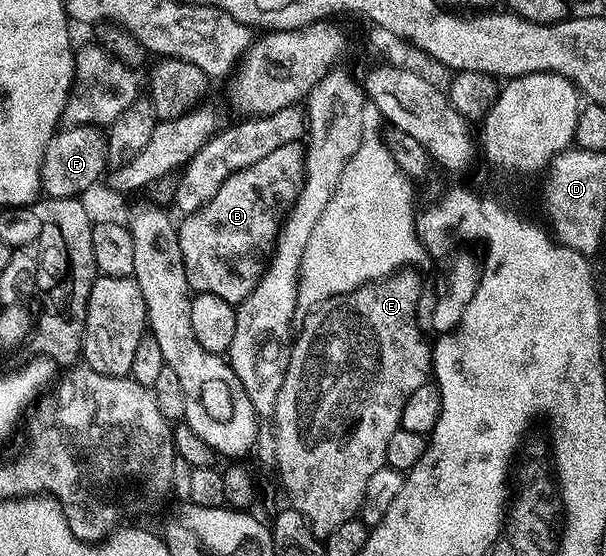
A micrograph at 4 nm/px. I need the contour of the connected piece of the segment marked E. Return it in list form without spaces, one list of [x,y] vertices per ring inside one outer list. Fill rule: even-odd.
[[[409,268],[404,272],[390,274],[388,278],[378,278],[375,282],[368,282],[365,286],[355,288],[346,294],[340,294],[320,303],[305,318],[305,323],[300,323],[299,333],[289,352],[289,367],[283,376],[283,388],[279,388],[279,400],[275,404],[271,415],[273,421],[273,458],[277,461],[277,474],[281,477],[281,486],[285,494],[290,498],[292,509],[301,513],[309,522],[313,535],[318,540],[324,540],[339,528],[339,524],[347,524],[347,520],[358,517],[361,513],[363,495],[367,493],[367,483],[371,476],[379,472],[386,464],[387,444],[391,441],[391,435],[401,429],[401,417],[403,408],[407,405],[407,399],[420,388],[424,382],[430,381],[433,369],[433,352],[430,343],[425,343],[423,330],[417,322],[416,305],[419,302],[419,294],[422,275],[416,269]]]

